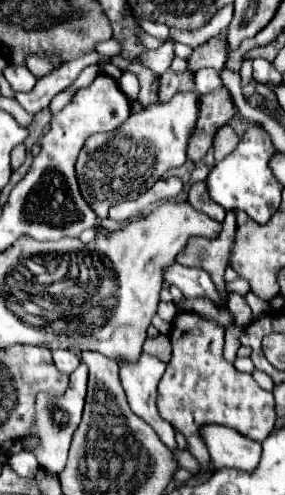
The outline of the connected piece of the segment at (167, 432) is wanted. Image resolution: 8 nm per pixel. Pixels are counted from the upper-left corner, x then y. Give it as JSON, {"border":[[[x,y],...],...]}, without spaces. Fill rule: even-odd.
{"border":[[[150,354],[140,356],[136,364],[122,364],[120,366],[120,380],[128,396],[128,404],[136,416],[146,420],[160,436],[160,440],[176,450],[174,428],[168,424],[156,410],[156,386],[166,370],[166,364]]]}

